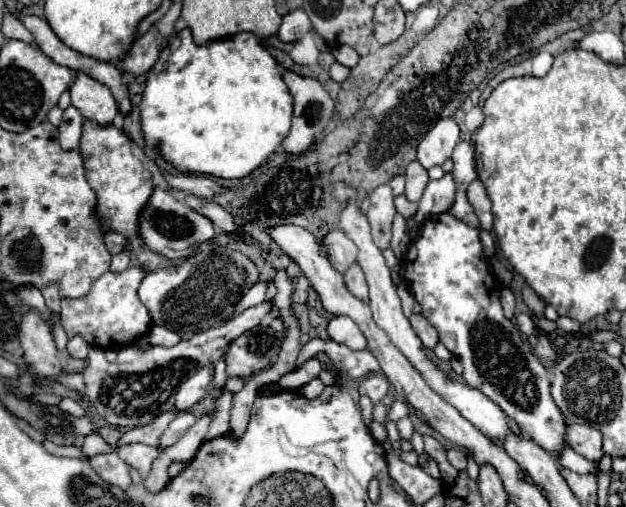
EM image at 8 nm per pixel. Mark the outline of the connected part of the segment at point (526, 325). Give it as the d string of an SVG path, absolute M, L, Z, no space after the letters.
M528 313L516 315L516 325L518 325L518 329L520 329L524 335L536 335L536 333L540 333L540 331L536 329L536 321L534 321Z

